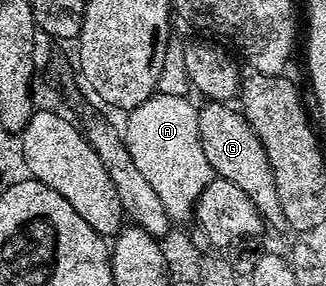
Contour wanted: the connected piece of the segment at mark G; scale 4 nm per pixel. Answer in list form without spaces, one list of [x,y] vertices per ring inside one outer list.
[[[211,99],[199,105],[198,134],[202,151],[206,153],[206,162],[210,162],[213,173],[219,179],[234,182],[238,190],[244,191],[246,198],[254,202],[269,229],[287,229],[288,222],[286,214],[282,214],[282,202],[278,200],[278,186],[272,173],[270,158],[266,158],[266,150],[258,134],[254,134],[243,111],[239,107],[231,108],[232,106],[231,103]]]

